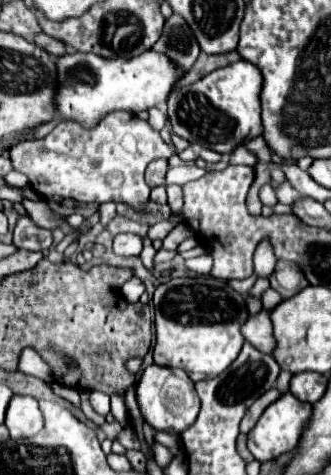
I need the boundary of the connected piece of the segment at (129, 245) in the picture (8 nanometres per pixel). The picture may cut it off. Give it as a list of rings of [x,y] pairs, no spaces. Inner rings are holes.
[[[119,233],[113,239],[113,253],[121,257],[131,257],[139,255],[143,249],[143,239],[135,233]]]

